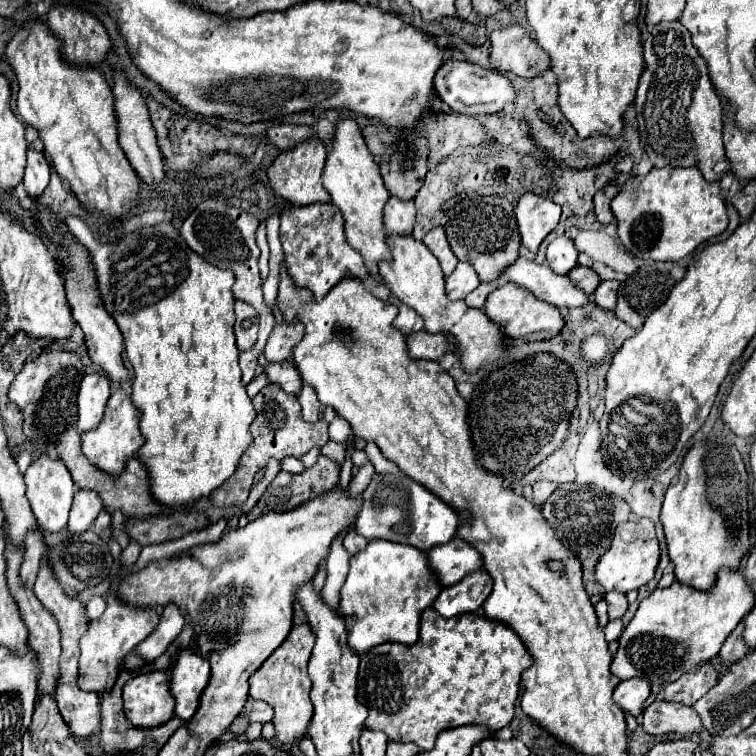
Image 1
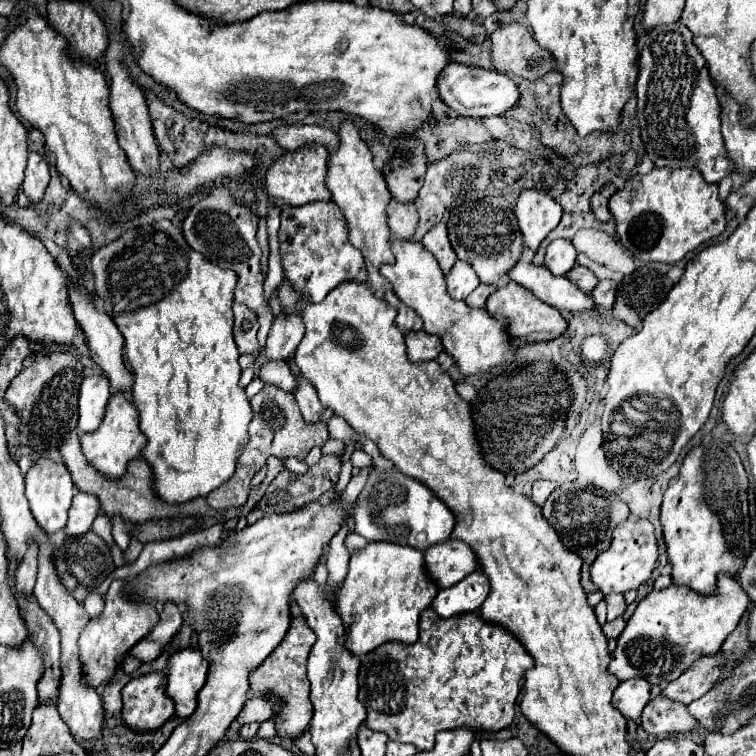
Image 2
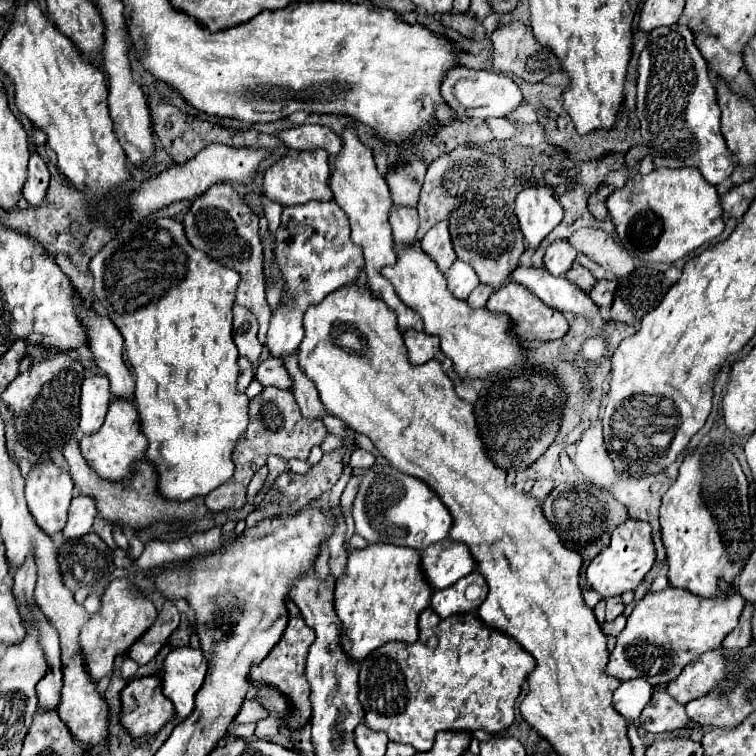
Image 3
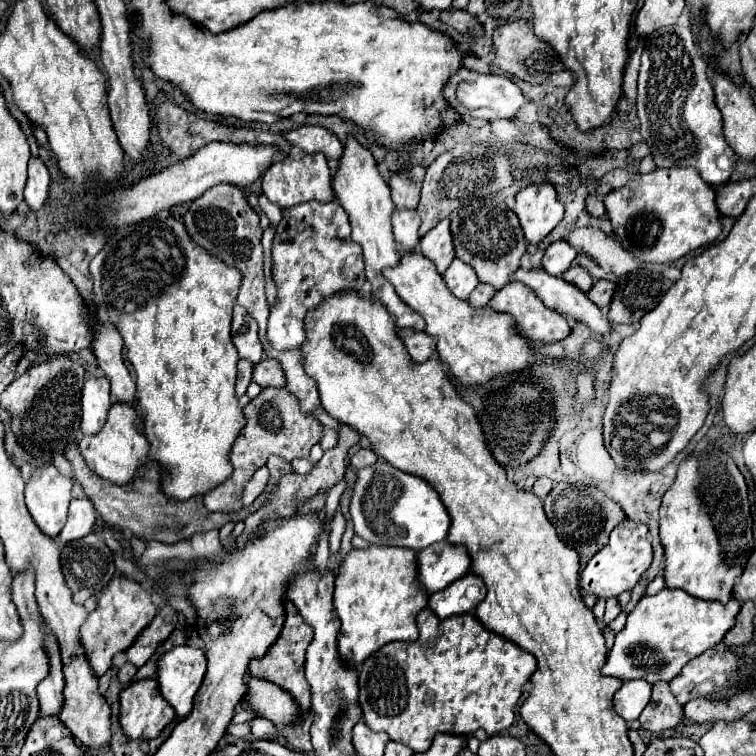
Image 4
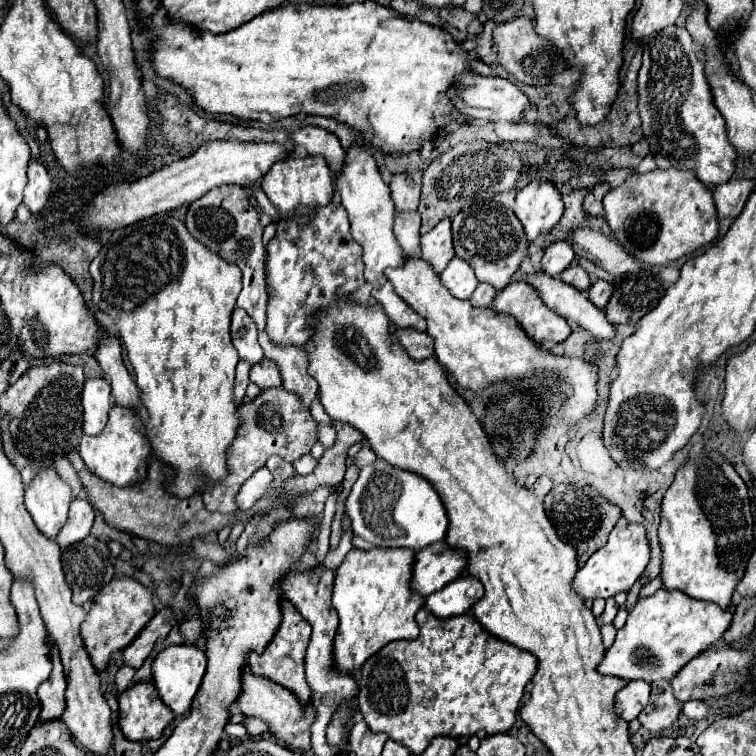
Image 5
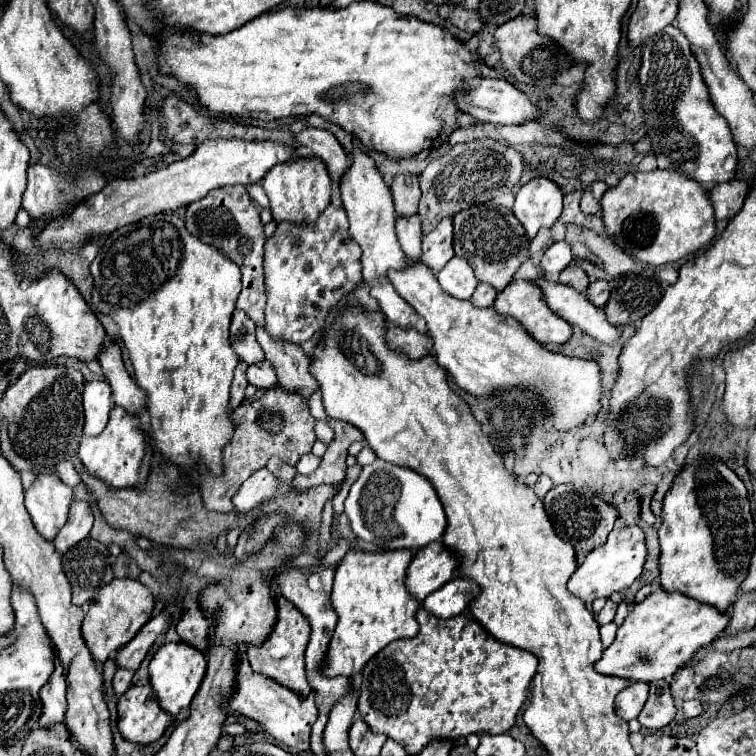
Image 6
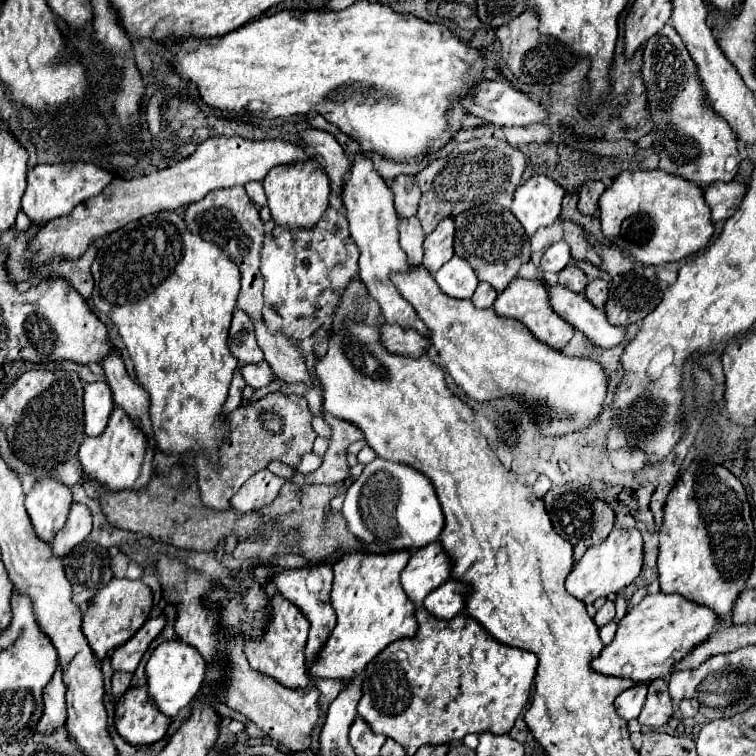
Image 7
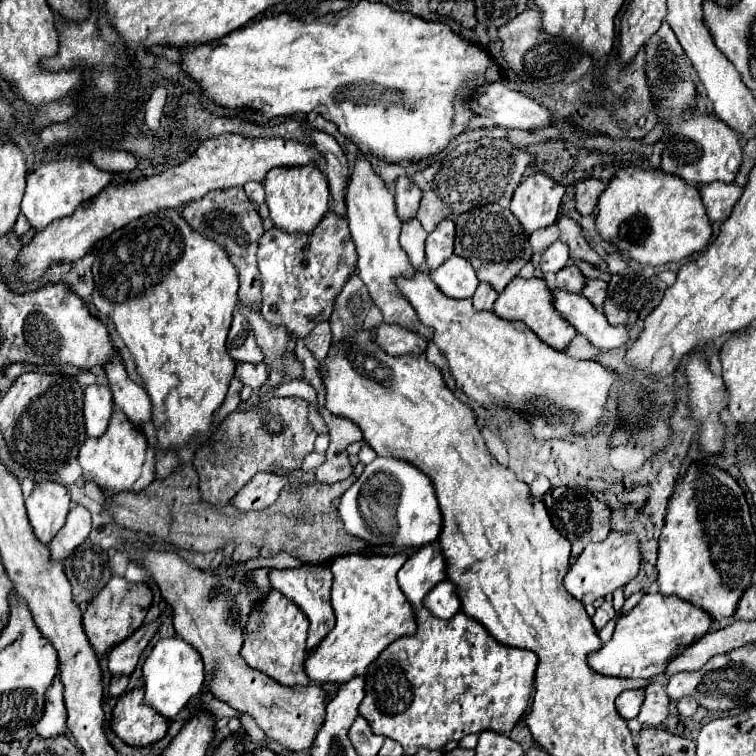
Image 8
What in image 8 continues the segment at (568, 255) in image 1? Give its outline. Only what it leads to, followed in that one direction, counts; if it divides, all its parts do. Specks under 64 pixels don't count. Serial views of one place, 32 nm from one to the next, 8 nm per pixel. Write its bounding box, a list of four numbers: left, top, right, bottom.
[540,242,568,272]

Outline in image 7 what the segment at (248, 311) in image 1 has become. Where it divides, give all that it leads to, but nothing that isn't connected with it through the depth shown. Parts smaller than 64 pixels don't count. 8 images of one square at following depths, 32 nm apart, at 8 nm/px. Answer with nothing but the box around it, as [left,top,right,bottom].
[230,310,264,364]

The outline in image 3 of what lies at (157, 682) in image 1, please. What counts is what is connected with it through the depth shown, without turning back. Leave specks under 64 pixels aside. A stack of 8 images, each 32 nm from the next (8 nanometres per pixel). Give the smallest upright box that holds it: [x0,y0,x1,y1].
[122,676,174,736]

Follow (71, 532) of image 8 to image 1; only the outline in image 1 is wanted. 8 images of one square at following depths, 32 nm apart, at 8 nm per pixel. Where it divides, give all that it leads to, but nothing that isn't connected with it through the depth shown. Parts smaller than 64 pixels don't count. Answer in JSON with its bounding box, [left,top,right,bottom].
[68,490,104,534]

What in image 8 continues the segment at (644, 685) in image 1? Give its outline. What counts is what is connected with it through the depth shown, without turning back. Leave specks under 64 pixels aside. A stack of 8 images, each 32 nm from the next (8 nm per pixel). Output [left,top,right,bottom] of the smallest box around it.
[616,688,644,720]

